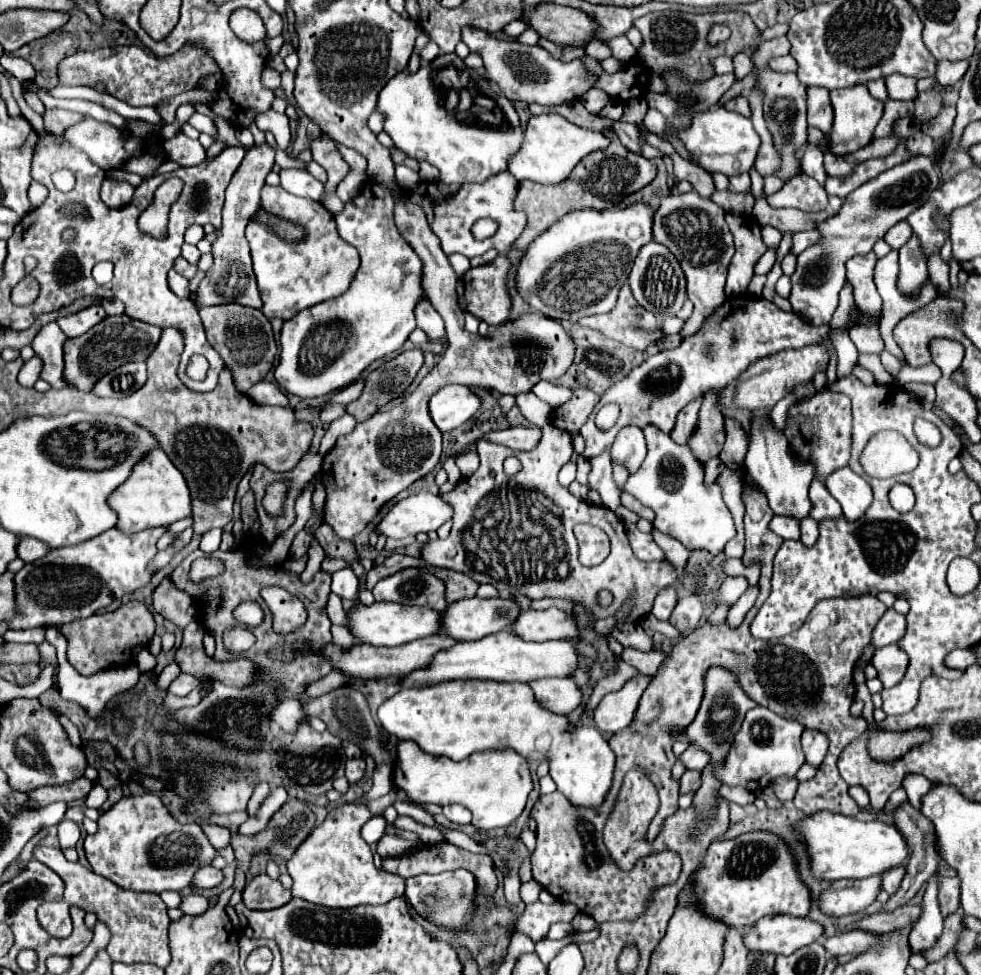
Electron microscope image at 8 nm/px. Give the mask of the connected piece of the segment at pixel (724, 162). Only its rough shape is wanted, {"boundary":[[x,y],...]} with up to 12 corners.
{"boundary":[[723,107],[677,135],[707,171],[749,173],[761,139]]}

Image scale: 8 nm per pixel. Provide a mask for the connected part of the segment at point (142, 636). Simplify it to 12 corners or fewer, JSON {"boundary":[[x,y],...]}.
{"boundary":[[141,601],[57,627],[81,675],[135,665],[155,633]]}

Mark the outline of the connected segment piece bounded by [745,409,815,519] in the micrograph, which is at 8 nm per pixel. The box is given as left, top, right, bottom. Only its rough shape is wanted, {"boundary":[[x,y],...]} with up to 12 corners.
{"boundary":[[755,409],[745,469],[775,515],[809,515],[815,465]]}

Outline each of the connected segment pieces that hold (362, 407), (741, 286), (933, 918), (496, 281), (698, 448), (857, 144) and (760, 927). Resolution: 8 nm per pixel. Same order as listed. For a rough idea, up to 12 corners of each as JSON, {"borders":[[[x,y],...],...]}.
{"borders":[[[409,349],[365,377],[345,411],[365,421],[409,387],[423,351]],[[727,213],[737,249],[725,293],[747,291],[753,267],[767,251],[755,219]],[[939,875],[927,881],[923,915],[909,933],[913,953],[931,949],[943,931]],[[505,255],[457,281],[459,309],[501,325],[511,315]],[[715,393],[701,403],[699,429],[689,439],[699,461],[717,457],[725,443]],[[865,85],[831,91],[829,151],[869,144],[884,103]],[[773,915],[745,931],[751,951],[791,955],[823,937],[809,917]]]}

